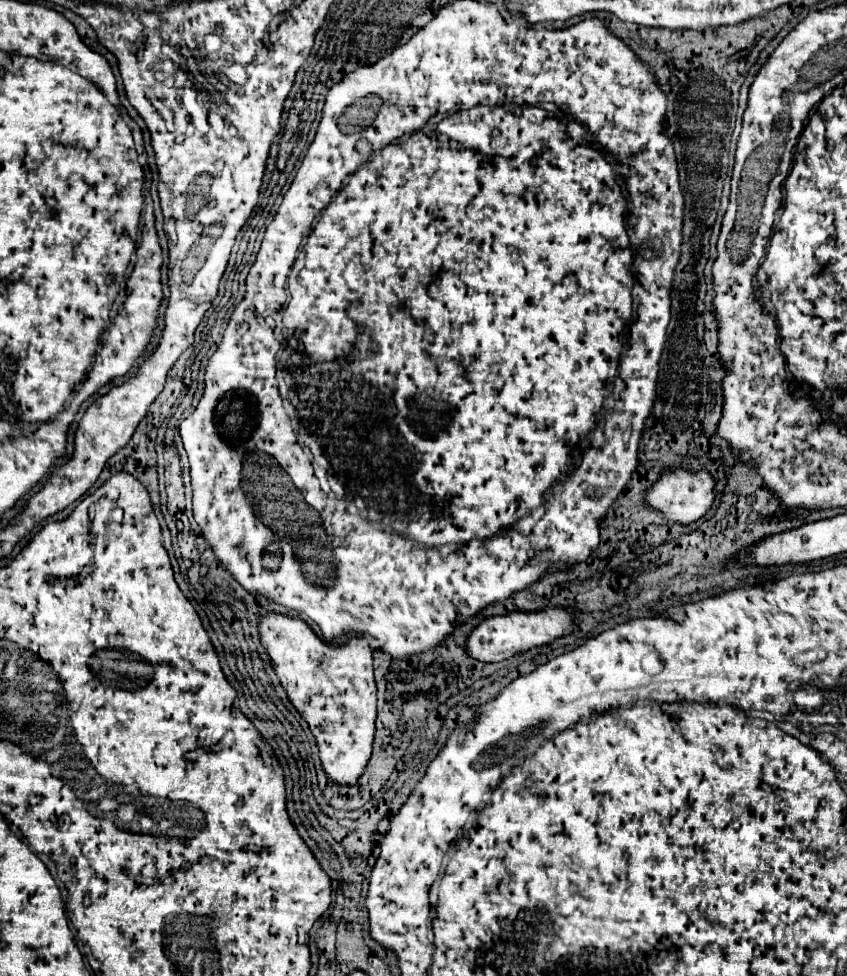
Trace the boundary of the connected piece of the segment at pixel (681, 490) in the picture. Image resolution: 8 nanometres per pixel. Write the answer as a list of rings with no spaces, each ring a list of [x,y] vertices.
[[[678,468],[674,472],[662,474],[662,478],[656,482],[656,486],[652,490],[648,490],[646,502],[650,506],[658,508],[664,516],[668,516],[668,520],[674,520],[680,524],[690,524],[692,520],[696,520],[708,512],[708,508],[714,500],[712,488],[714,488],[714,478],[710,474],[706,474],[706,472],[692,474],[692,472]]]

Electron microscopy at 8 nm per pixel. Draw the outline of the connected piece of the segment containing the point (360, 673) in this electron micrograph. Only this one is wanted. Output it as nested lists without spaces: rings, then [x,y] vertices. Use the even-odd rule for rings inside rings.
[[[268,612],[258,618],[262,644],[274,664],[274,670],[288,692],[292,704],[300,710],[304,720],[310,724],[310,730],[320,748],[320,760],[330,780],[338,784],[354,784],[364,772],[368,758],[372,754],[374,740],[374,720],[376,720],[376,682],[372,672],[372,652],[364,638],[352,638],[344,646],[334,648],[332,644],[320,640],[300,618],[286,614]]]

